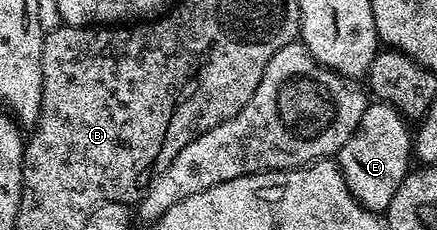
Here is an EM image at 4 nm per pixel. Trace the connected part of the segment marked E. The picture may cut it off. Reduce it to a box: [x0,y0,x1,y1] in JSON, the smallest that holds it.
[336,101,412,213]

